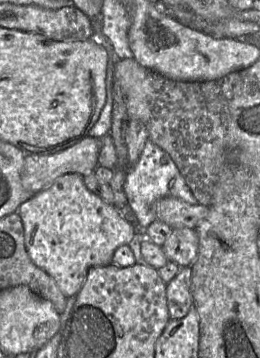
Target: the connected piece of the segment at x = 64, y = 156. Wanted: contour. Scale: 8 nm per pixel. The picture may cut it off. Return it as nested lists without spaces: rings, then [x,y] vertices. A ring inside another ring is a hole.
[[[86,136],[52,154],[26,154],[21,171],[23,188],[37,194],[58,177],[69,173],[86,176],[98,166],[100,139]]]

